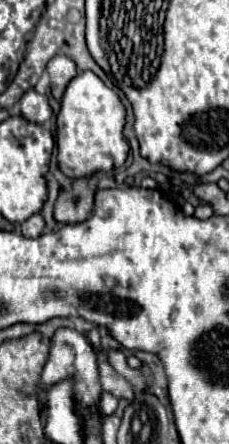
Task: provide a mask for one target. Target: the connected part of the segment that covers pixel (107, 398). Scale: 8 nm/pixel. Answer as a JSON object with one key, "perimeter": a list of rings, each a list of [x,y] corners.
{"perimeter":[[[103,392],[101,398],[99,398],[101,416],[111,416],[115,412],[115,408],[117,408],[117,398],[113,394],[109,394],[109,392]]]}

